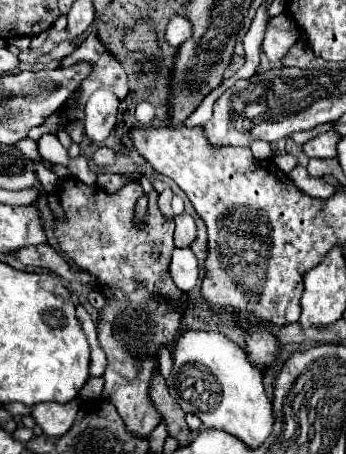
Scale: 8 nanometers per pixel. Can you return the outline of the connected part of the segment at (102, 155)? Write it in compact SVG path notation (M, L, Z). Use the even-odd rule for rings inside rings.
M99 147L97 151L93 151L91 161L93 161L99 169L103 169L103 167L107 167L107 165L113 163L113 157L115 157L115 153L113 153L109 147Z

